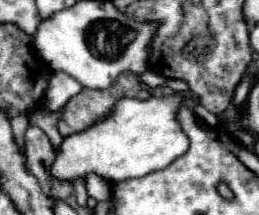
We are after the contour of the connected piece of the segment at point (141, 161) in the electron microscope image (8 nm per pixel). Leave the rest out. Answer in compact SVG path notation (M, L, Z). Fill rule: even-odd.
M176 95L150 97L146 101L128 97L118 99L104 119L92 123L86 131L62 137L62 143L54 149L56 157L50 165L50 173L54 179L62 179L64 183L74 183L76 179L86 181L86 177L94 173L110 185L116 185L120 181L144 177L152 171L168 167L188 149L188 137L176 121L180 103L182 99Z

